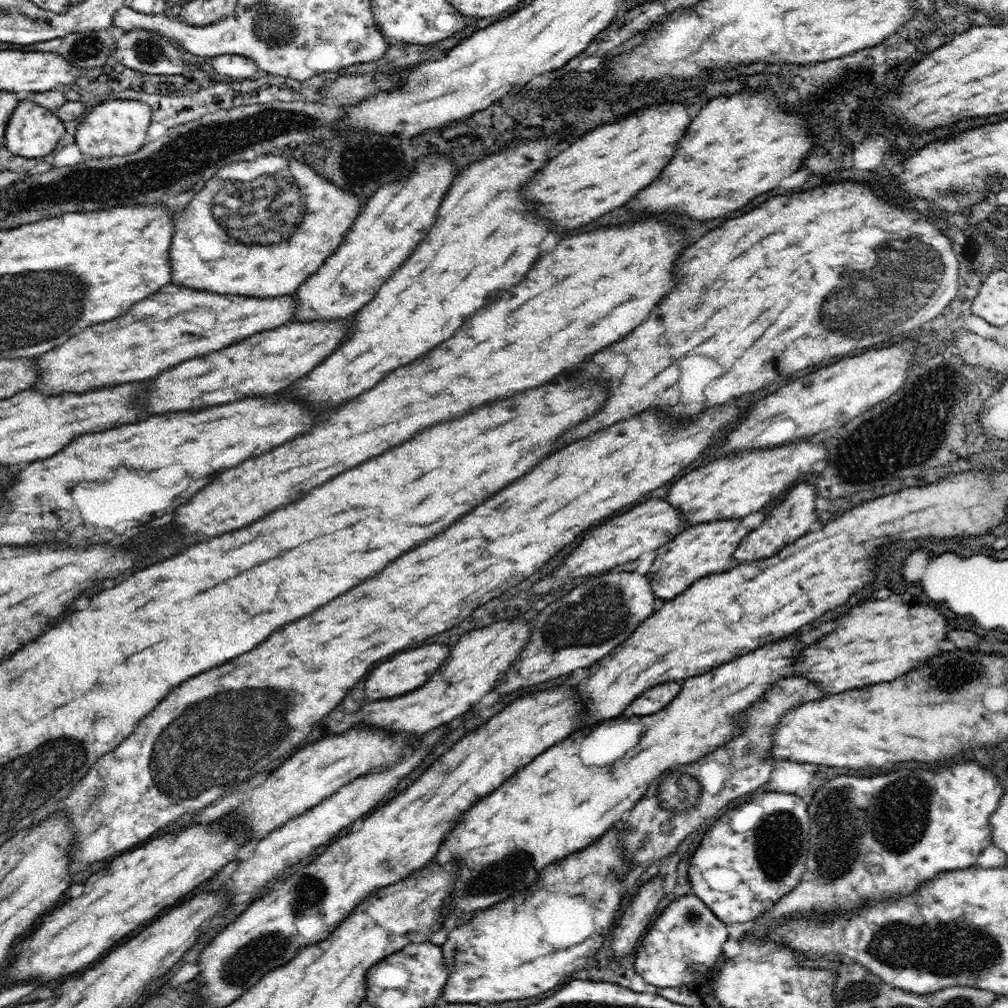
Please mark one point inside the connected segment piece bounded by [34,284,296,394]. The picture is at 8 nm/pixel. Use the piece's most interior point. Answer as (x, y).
(177, 323)

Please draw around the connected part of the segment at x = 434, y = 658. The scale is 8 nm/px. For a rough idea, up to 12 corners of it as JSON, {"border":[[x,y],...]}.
{"border":[[450,648],[396,654],[366,680],[366,698],[394,698],[422,686]]}

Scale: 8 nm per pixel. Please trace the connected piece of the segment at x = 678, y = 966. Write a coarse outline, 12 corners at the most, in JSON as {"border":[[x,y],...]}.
{"border":[[696,894],[656,918],[636,950],[648,984],[676,988],[716,964],[728,936]]}

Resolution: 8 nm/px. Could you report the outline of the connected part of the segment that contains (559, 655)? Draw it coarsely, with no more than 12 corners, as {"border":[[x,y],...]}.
{"border":[[595,573],[540,612],[496,690],[590,667],[654,612],[648,577]]}

